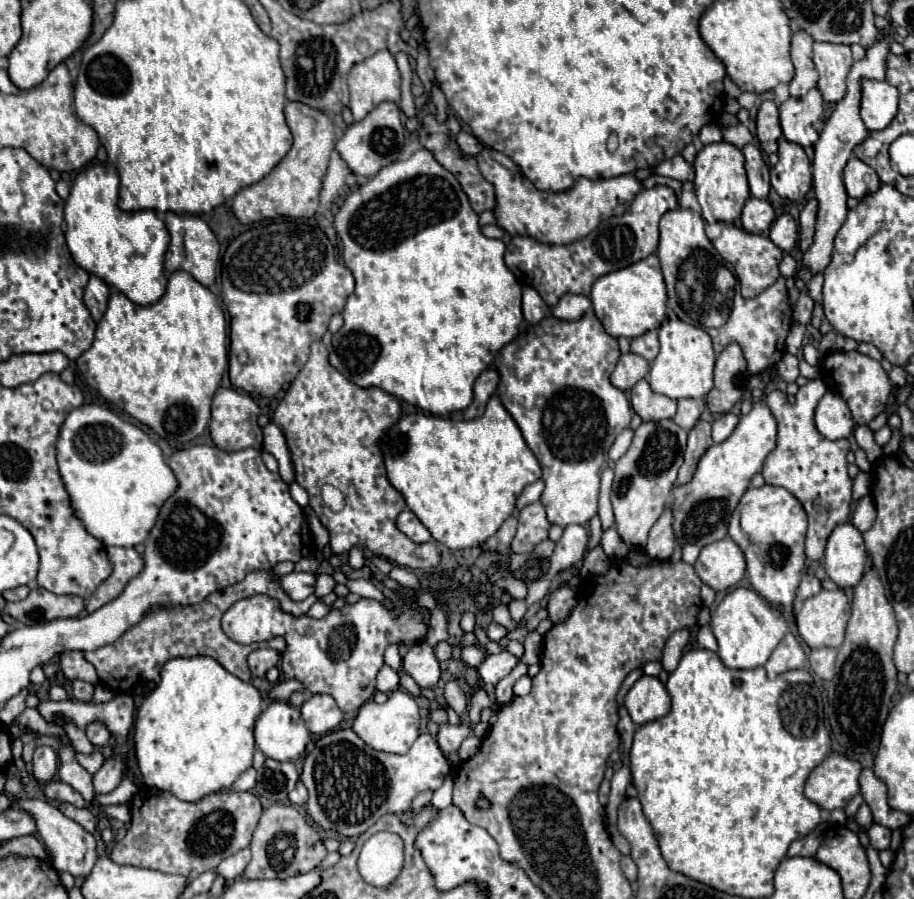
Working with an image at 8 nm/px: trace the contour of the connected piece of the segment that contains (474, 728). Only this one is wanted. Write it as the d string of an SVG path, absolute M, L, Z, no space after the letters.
M477 723L477 725L459 725L459 727L453 727L453 725L441 725L439 729L439 735L437 735L437 741L439 741L439 747L441 751L445 753L445 757L449 759L449 763L453 767L457 767L461 763L459 759L459 745L465 737L474 735L478 738L487 736L489 732L489 723Z

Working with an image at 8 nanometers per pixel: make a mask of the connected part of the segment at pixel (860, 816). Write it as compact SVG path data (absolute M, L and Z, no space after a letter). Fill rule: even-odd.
M863 803L859 809L857 809L857 815L855 815L857 823L863 827L863 829L869 829L873 825L873 815L871 815L871 809L867 803Z

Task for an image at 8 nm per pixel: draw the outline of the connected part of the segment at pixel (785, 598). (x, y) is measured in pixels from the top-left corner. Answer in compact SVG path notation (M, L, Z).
M763 485L759 489L749 487L731 515L729 535L745 553L749 581L759 595L763 595L767 601L775 605L791 605L795 599L795 591L801 581L801 571L805 567L805 551L803 551L805 533L807 533L807 515L803 505L787 489L775 485Z

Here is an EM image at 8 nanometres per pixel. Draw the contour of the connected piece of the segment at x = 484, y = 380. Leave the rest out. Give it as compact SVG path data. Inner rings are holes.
M493 367L485 369L485 371L479 375L479 379L475 381L475 387L473 387L473 393L475 393L473 403L463 411L463 417L465 417L465 419L481 417L481 413L485 411L485 405L487 405L489 397L493 395L493 391L495 391L495 387L497 387L497 381L499 381L499 377L497 377L497 371L495 371Z

